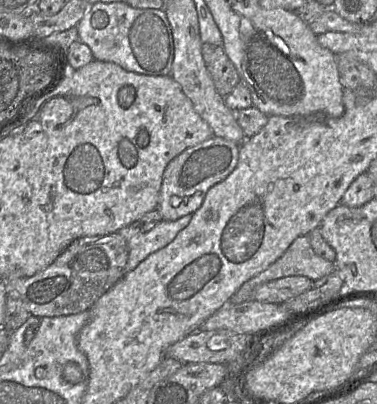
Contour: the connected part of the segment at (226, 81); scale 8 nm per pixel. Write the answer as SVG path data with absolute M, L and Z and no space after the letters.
M203 43L202 56L220 95L225 97L240 81L239 74L222 46Z

